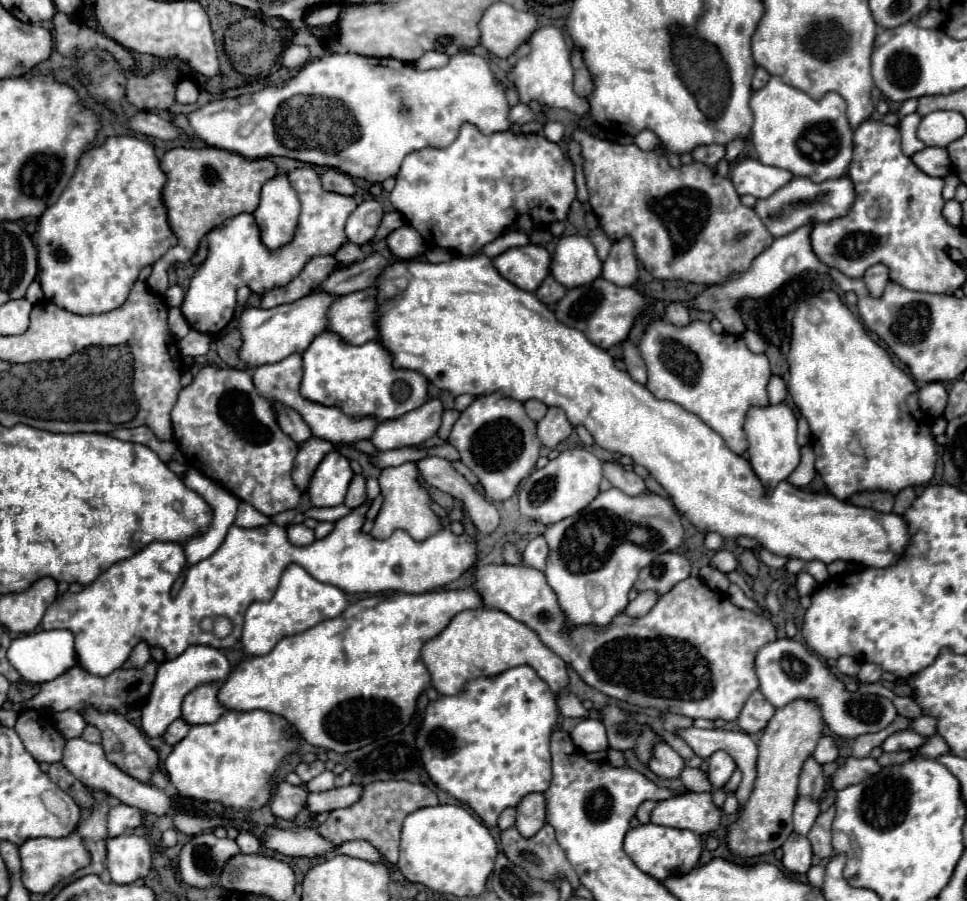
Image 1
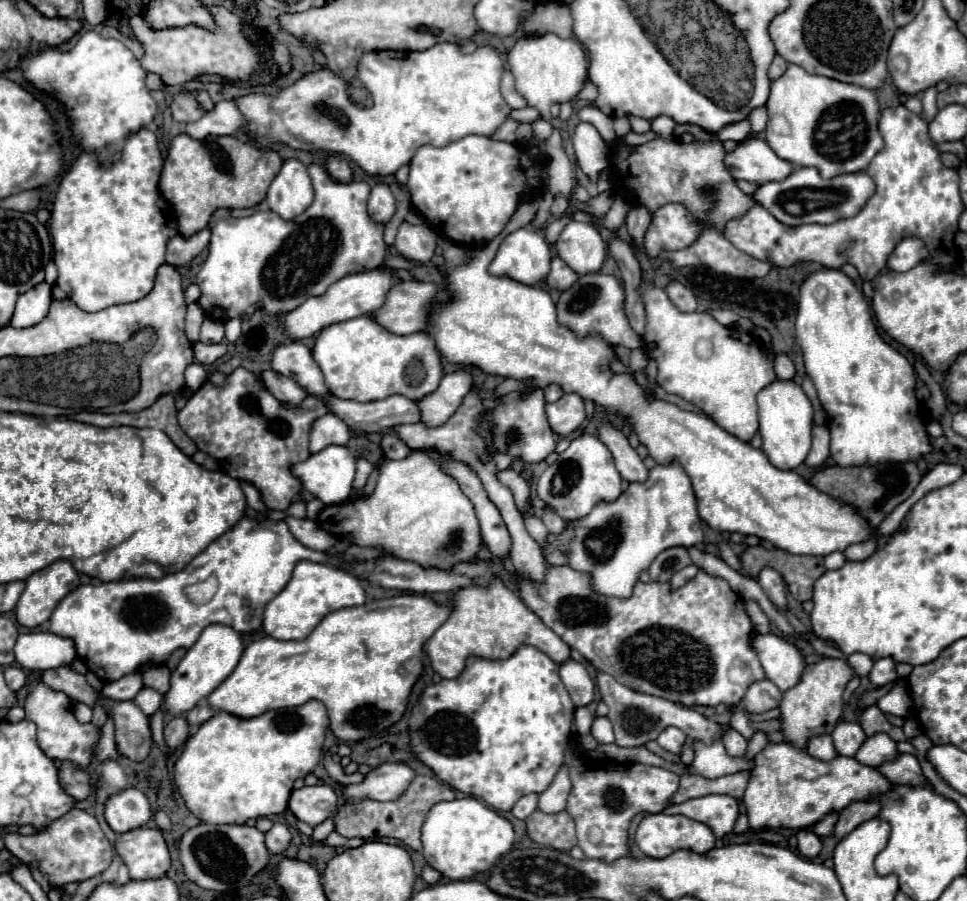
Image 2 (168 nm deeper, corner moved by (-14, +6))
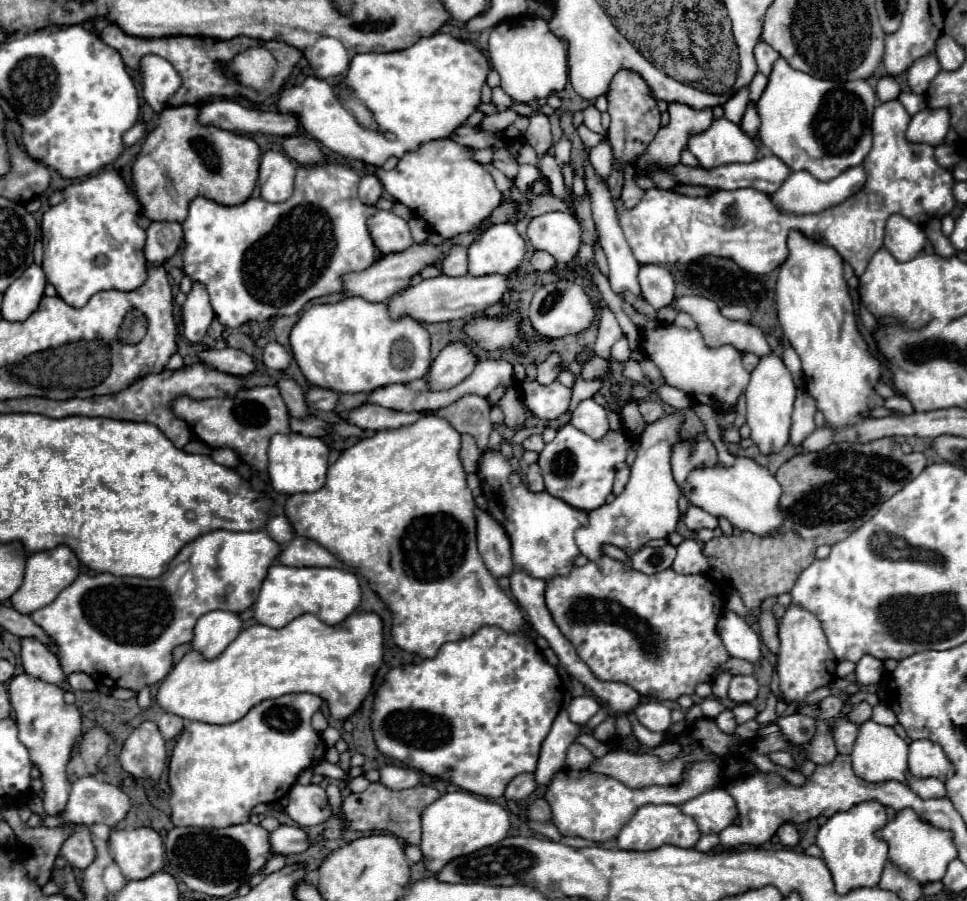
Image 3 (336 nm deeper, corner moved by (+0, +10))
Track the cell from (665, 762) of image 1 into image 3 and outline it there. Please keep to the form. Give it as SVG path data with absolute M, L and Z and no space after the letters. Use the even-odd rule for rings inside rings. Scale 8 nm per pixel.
M646 700L644 704L640 704L640 708L636 708L634 714L638 722L652 732L668 732L668 728L672 726L670 710L656 700Z

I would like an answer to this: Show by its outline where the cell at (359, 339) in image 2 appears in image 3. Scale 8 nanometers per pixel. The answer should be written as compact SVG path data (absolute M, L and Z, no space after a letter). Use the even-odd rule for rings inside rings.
M342 298L336 304L308 308L292 328L290 348L312 386L340 394L372 392L388 384L408 384L424 378L432 362L430 336L422 324L416 324L416 320L392 320L386 304L372 304L364 298Z

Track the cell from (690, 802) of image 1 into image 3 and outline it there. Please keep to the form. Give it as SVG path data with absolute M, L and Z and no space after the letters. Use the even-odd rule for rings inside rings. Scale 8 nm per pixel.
M726 788L708 790L688 802L680 804L680 810L696 820L702 834L722 832L738 816L736 802L726 792Z

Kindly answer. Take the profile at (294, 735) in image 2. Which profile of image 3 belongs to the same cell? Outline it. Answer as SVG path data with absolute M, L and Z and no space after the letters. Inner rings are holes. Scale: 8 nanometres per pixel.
M286 694L276 700L256 704L244 718L224 726L206 722L186 722L168 764L170 810L174 826L226 828L248 820L250 810L258 804L278 802L296 782L298 774L324 758L326 746L310 726L314 712L322 706L322 698L314 694Z

